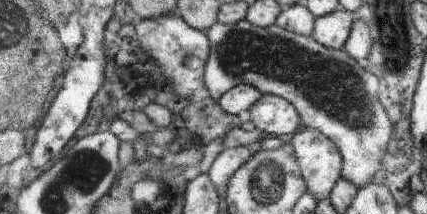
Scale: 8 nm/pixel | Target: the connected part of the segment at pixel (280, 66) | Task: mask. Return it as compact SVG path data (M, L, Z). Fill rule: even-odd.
M247 18L234 25L219 22L205 32L212 40L212 53L206 68L206 84L213 98L220 101L241 84L256 86L264 94L285 97L296 105L305 126L324 132L341 149L345 179L355 183L359 190L377 184L381 169L387 168L385 161L390 157L390 144L396 128L381 100L380 76L371 72L369 67L363 68L345 49L332 49L314 36L294 33L277 24L258 27Z

